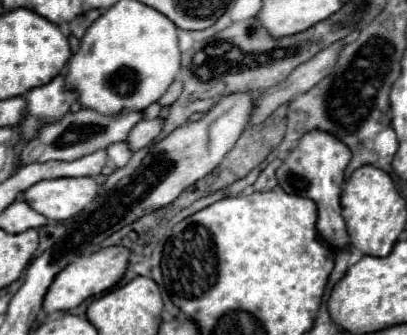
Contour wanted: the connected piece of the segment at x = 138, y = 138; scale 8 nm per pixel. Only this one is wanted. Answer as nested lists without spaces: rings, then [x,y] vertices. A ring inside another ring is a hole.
[[[161,117],[139,121],[139,123],[131,129],[131,135],[127,137],[127,143],[131,145],[131,149],[133,149],[133,151],[139,151],[139,149],[147,147],[149,143],[153,143],[153,139],[161,133],[163,123],[165,123],[165,119],[161,119]]]

